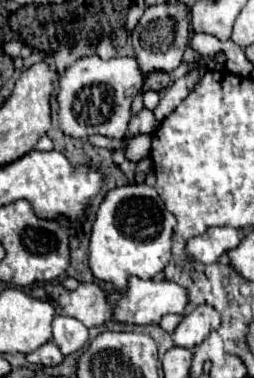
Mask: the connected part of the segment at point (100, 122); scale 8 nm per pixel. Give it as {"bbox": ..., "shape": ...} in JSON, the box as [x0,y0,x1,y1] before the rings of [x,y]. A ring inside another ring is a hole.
{"bbox":[57,56,143,140],"shape":[[[85,56],[75,60],[69,68],[65,68],[57,86],[59,128],[63,130],[63,134],[73,138],[103,134],[107,138],[121,140],[125,136],[131,118],[131,102],[141,86],[143,76],[135,58],[101,60],[99,56]],[[91,106],[93,106],[93,126],[91,126]]]}

